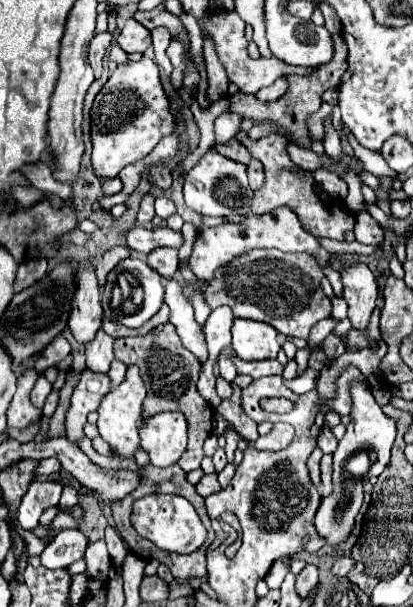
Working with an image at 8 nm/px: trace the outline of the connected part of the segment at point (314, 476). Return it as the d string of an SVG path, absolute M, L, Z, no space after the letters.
M316 447L307 460L307 467L312 483L315 486L321 484L320 477L320 460L323 456L323 452L320 448Z

